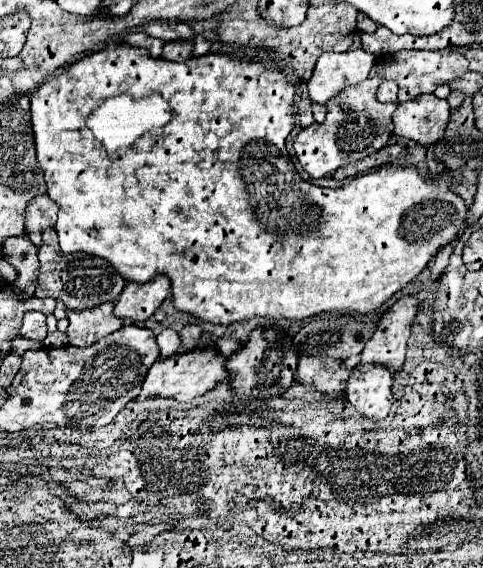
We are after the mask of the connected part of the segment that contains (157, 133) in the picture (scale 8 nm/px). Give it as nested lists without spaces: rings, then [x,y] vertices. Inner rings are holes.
[[[108,45],[92,55],[86,55],[82,59],[76,59],[74,63],[70,63],[62,73],[58,75],[52,75],[48,77],[42,87],[32,95],[32,127],[34,127],[34,137],[38,139],[38,147],[36,147],[36,153],[38,153],[38,167],[42,169],[44,173],[44,179],[46,179],[46,185],[48,185],[48,197],[52,201],[58,203],[60,211],[58,211],[58,221],[56,221],[56,233],[60,237],[60,249],[62,253],[76,253],[76,251],[86,251],[86,253],[92,253],[92,255],[98,255],[98,257],[104,257],[106,261],[110,261],[116,271],[120,271],[120,275],[124,275],[126,281],[136,281],[136,283],[144,283],[144,281],[150,281],[154,279],[156,275],[168,275],[170,281],[172,281],[172,295],[174,295],[174,305],[178,311],[186,311],[186,313],[192,313],[204,321],[210,321],[210,323],[220,323],[220,325],[230,325],[230,323],[236,323],[236,321],[244,321],[244,319],[250,319],[250,317],[270,317],[270,319],[306,319],[306,317],[312,317],[312,315],[318,315],[318,313],[324,313],[324,311],[352,311],[352,313],[370,313],[374,311],[376,307],[380,307],[384,301],[388,301],[396,291],[400,291],[402,287],[406,287],[432,259],[434,255],[438,253],[440,247],[444,247],[446,243],[450,243],[456,233],[460,231],[460,225],[466,217],[466,205],[464,201],[450,191],[450,183],[452,181],[458,181],[460,179],[460,173],[458,171],[444,171],[438,179],[434,181],[426,181],[418,175],[418,171],[414,167],[406,167],[406,169],[400,169],[400,167],[380,167],[380,169],[374,169],[372,173],[364,173],[356,179],[352,179],[348,185],[344,187],[338,187],[338,189],[320,189],[316,185],[310,185],[306,183],[304,179],[300,179],[298,171],[294,169],[290,157],[288,157],[288,151],[286,151],[286,137],[288,133],[294,129],[294,95],[296,95],[296,89],[288,83],[286,79],[286,73],[280,69],[278,61],[276,61],[276,67],[268,65],[268,63],[260,63],[260,61],[250,61],[250,59],[238,59],[238,57],[230,57],[230,55],[224,55],[224,53],[206,53],[202,57],[190,57],[188,61],[184,63],[172,63],[172,61],[164,61],[164,59],[152,59],[148,55],[148,51],[144,49],[136,49],[132,45]]]

